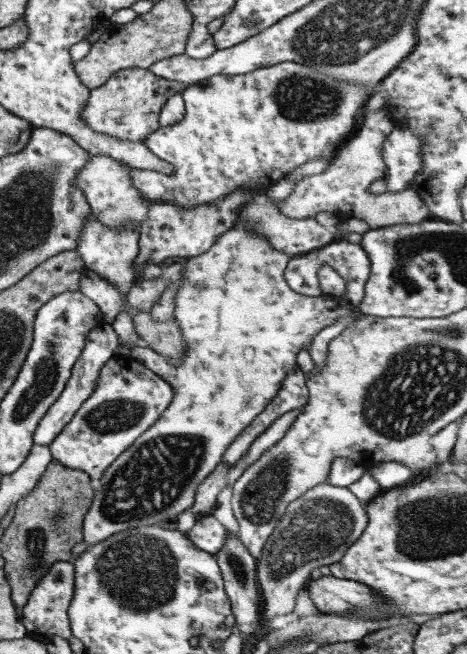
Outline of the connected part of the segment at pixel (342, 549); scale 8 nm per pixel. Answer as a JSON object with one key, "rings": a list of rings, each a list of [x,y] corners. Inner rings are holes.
{"rings":[[[328,482],[313,486],[306,494],[294,500],[286,507],[276,528],[272,531],[268,542],[262,551],[262,570],[258,570],[258,584],[261,590],[261,622],[266,622],[275,616],[284,616],[294,611],[298,590],[307,588],[311,577],[306,578],[306,564],[314,562],[316,566],[326,566],[338,562],[362,536],[368,524],[369,516],[364,511],[364,504],[348,487],[330,485]]]}

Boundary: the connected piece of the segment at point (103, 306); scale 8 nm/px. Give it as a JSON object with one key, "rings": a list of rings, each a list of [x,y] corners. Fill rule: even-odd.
{"rings":[[[87,269],[87,273],[81,276],[79,291],[99,306],[105,323],[114,323],[117,314],[123,309],[123,294],[98,272]]]}

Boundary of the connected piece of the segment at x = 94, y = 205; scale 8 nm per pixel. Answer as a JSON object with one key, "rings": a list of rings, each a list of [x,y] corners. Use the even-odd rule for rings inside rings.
{"rings":[[[90,154],[90,156],[78,178],[75,178],[77,180],[75,185],[78,185],[86,195],[91,214],[110,228],[133,224],[140,233],[142,223],[147,219],[149,208],[140,191],[135,187],[135,184],[132,184],[130,171],[133,168],[129,164],[124,164],[103,154]]]}

